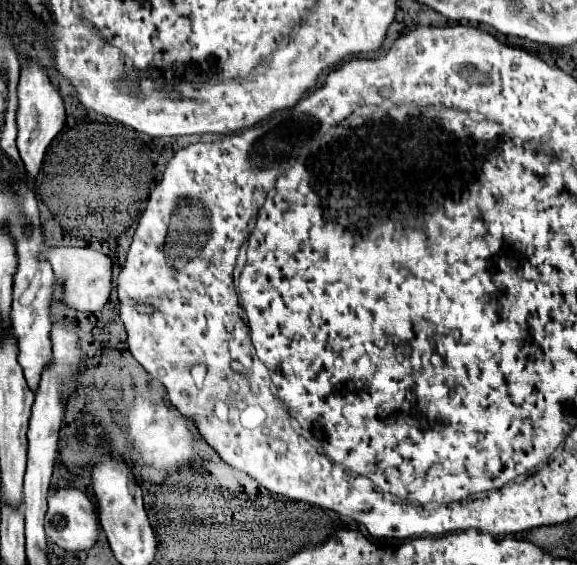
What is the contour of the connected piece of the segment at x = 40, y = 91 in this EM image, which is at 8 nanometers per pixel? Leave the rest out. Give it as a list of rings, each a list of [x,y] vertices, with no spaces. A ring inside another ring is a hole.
[[[32,64],[30,68],[22,70],[20,74],[20,84],[18,84],[18,152],[24,162],[24,170],[28,168],[28,180],[36,180],[38,168],[42,164],[42,158],[46,154],[46,148],[54,140],[54,136],[62,130],[64,126],[64,102],[58,94],[58,90],[50,84],[50,78],[46,72],[38,66]]]

